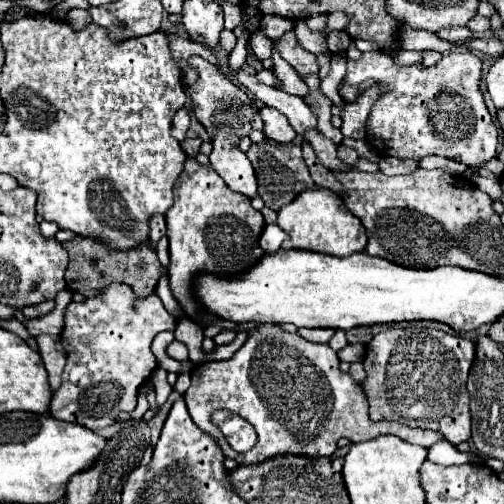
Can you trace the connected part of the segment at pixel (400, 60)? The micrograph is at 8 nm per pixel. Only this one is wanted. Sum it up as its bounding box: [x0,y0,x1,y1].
[394,50,422,66]

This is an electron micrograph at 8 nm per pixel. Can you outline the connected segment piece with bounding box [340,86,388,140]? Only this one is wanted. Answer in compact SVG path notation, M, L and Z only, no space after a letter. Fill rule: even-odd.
M372 86L366 92L362 92L354 102L348 102L340 114L342 118L342 126L340 132L346 138L366 138L366 120L370 114L372 104L376 102L376 98L386 92L388 86Z

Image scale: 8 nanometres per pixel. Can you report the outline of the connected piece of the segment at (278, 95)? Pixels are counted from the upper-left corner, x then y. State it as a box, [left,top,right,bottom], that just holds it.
[212,46,316,136]

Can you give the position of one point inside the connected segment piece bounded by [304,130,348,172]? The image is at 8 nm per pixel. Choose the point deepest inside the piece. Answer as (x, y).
(325, 149)

